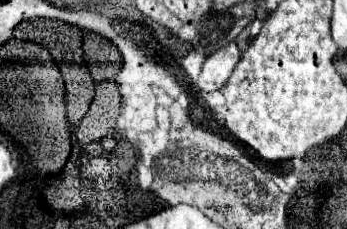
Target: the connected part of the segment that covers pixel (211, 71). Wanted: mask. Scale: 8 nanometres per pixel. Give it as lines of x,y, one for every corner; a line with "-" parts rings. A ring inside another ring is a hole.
235,41
227,43
225,47
209,55
201,69
201,91
223,89
239,59
241,59
241,51

